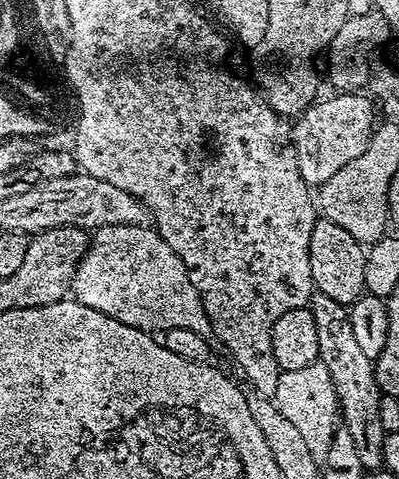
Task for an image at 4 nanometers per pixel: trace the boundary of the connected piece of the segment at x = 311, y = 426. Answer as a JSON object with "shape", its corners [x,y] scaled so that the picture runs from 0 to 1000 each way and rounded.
{"shape":[[[789,754],[769,768],[712,775],[692,797],[692,818],[689,841],[704,864],[739,885],[784,954],[812,958],[827,933],[840,927],[835,904],[850,887],[847,831],[820,768],[805,754]]]}

